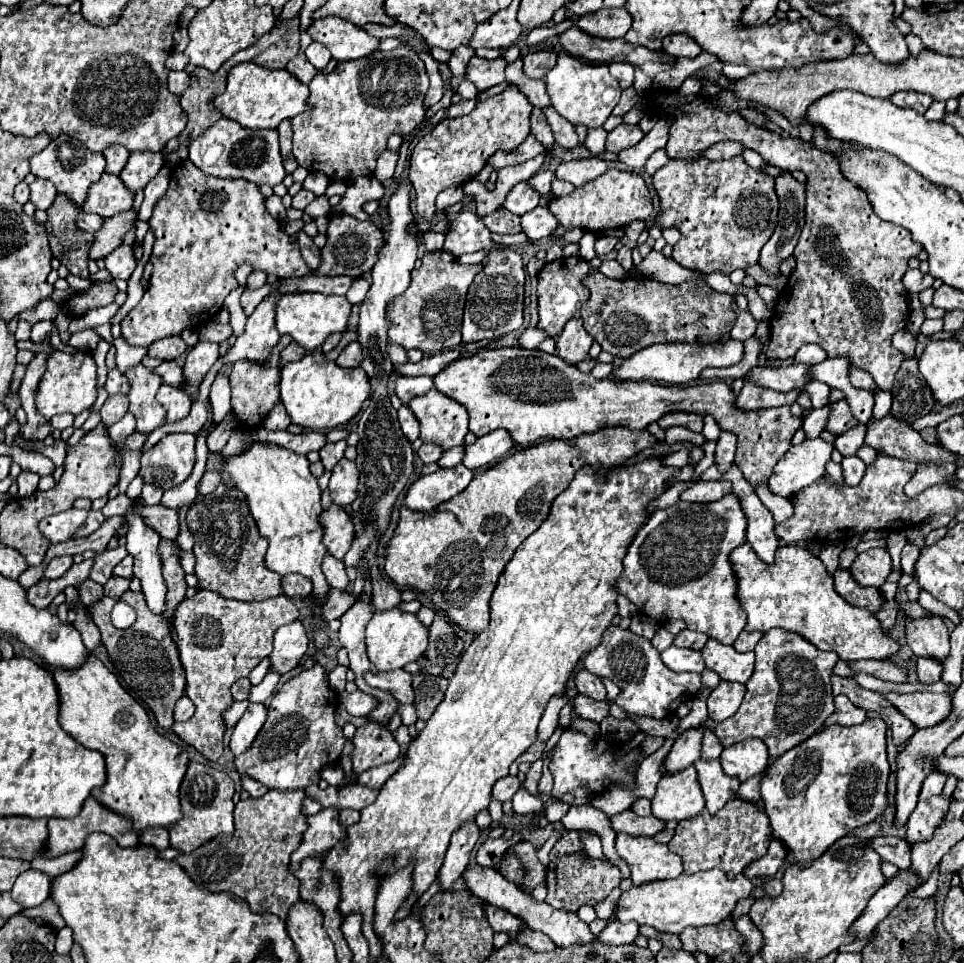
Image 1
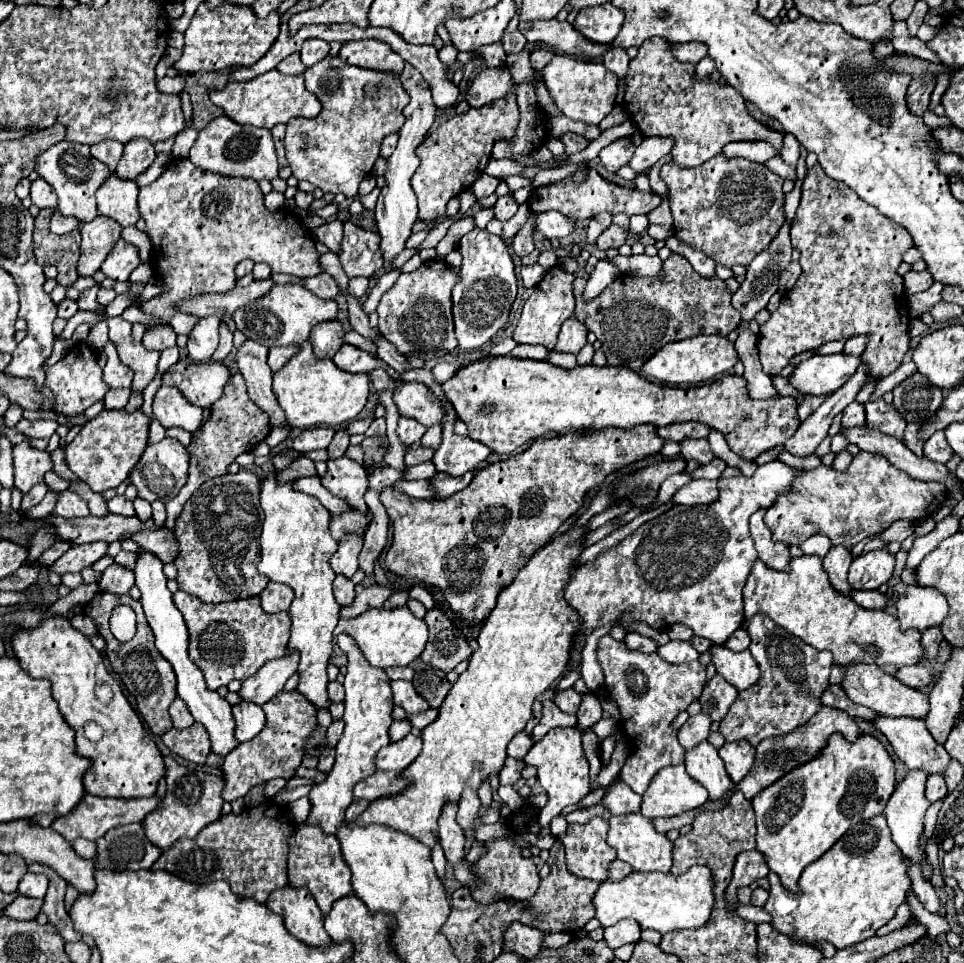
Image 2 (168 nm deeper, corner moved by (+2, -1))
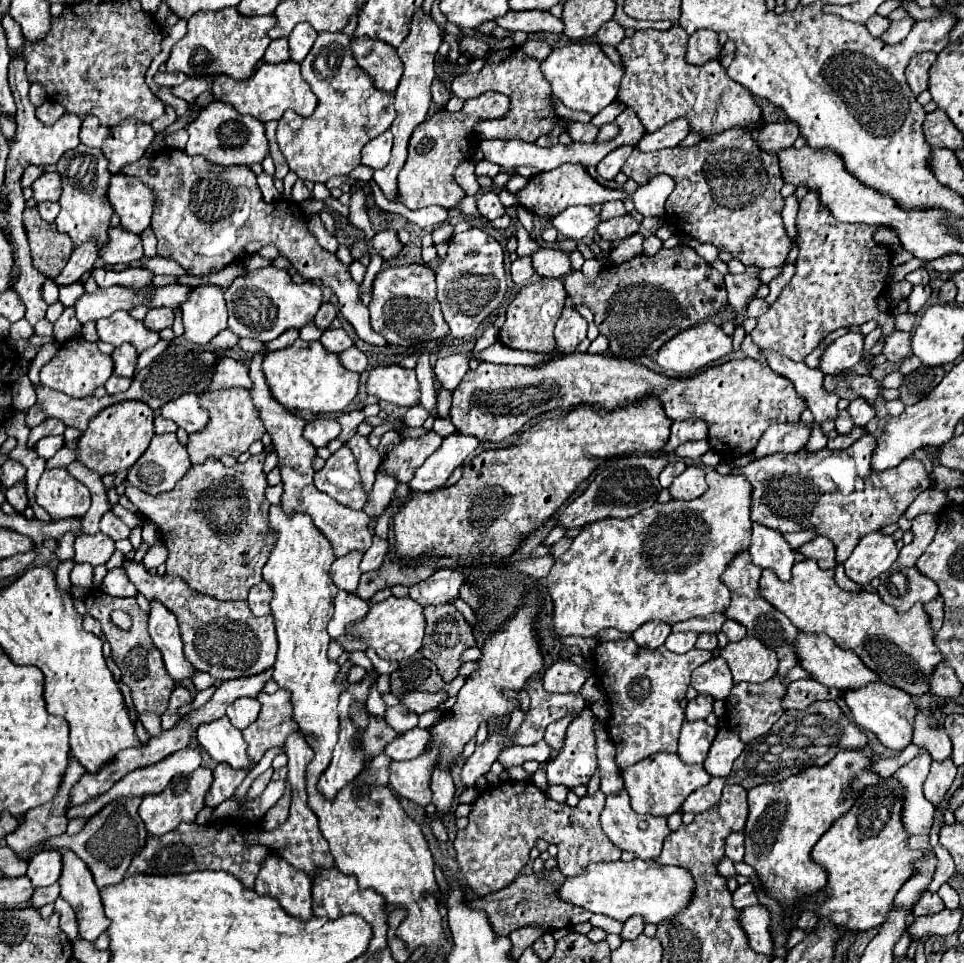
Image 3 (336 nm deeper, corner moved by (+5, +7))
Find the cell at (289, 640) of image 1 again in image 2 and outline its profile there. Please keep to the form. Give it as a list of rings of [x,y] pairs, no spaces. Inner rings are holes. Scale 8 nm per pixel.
[[[286,654],[280,660],[270,660],[268,664],[264,664],[264,668],[260,668],[260,672],[242,682],[242,688],[238,690],[240,700],[254,702],[260,706],[266,704],[284,688],[286,680],[296,672],[296,668],[296,654]]]

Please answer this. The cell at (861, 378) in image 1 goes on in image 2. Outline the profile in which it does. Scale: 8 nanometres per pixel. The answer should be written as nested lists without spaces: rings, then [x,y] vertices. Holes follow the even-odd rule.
[[[844,352],[830,356],[812,356],[798,364],[792,376],[788,376],[790,386],[800,394],[832,394],[848,382],[848,376],[856,372],[860,358],[848,356]]]

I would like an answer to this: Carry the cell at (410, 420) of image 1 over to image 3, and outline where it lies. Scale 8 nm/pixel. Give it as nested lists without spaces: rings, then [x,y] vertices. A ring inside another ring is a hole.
[[[417,404],[417,406],[411,406],[411,408],[405,412],[405,418],[403,418],[403,420],[405,420],[405,424],[407,424],[407,426],[417,428],[417,426],[423,426],[425,418],[427,418],[425,408],[423,408],[421,404]]]

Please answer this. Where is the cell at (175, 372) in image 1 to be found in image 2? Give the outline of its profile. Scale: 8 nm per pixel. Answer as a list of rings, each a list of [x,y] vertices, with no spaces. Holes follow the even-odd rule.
[[[202,362],[202,364],[174,364],[162,384],[178,388],[192,404],[208,408],[222,396],[222,388],[230,378],[228,366],[222,362]]]

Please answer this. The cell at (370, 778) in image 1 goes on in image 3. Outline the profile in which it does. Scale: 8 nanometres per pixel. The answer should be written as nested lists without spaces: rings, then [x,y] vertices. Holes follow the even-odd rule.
[[[413,728],[405,734],[401,734],[399,738],[395,738],[393,742],[387,744],[387,748],[383,750],[385,756],[389,756],[391,760],[411,760],[417,758],[425,752],[425,744],[429,742],[429,732],[421,730],[421,728]]]

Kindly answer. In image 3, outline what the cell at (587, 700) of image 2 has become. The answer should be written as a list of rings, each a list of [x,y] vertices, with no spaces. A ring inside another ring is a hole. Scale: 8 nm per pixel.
[[[589,706],[569,724],[567,740],[561,754],[547,764],[547,782],[565,784],[569,788],[587,784],[597,768],[595,746],[595,714]]]

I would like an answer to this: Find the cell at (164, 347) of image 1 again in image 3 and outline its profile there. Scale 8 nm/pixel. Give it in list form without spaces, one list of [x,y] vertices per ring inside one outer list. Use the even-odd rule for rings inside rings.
[[[153,308],[147,312],[143,324],[153,330],[153,332],[161,332],[163,328],[171,328],[173,324],[173,310],[169,308]]]

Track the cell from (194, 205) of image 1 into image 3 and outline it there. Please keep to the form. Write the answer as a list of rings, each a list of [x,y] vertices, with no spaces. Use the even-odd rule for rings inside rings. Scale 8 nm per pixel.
[[[167,148],[159,154],[155,154],[153,158],[141,158],[135,164],[129,164],[121,172],[141,178],[141,182],[145,182],[153,190],[155,204],[153,204],[151,228],[159,240],[157,252],[159,252],[159,256],[175,260],[179,266],[185,268],[185,272],[189,276],[205,276],[205,274],[217,272],[217,270],[225,268],[227,264],[239,262],[247,256],[259,252],[267,244],[275,244],[279,254],[283,258],[287,258],[291,262],[291,266],[303,278],[311,278],[311,280],[319,278],[323,282],[323,286],[327,286],[335,292],[335,296],[339,300],[341,314],[351,322],[351,326],[355,328],[355,332],[361,340],[365,340],[369,344],[377,344],[377,346],[387,344],[381,334],[373,332],[373,328],[369,324],[369,308],[359,302],[359,284],[353,282],[349,268],[335,254],[323,250],[317,244],[315,236],[309,234],[305,214],[301,212],[297,202],[289,200],[289,204],[285,204],[285,202],[267,204],[261,198],[261,190],[257,186],[257,180],[255,180],[255,174],[251,172],[251,168],[247,168],[247,166],[217,166],[217,164],[207,162],[201,156],[189,156],[183,150]],[[149,168],[153,168],[155,174],[149,174]]]

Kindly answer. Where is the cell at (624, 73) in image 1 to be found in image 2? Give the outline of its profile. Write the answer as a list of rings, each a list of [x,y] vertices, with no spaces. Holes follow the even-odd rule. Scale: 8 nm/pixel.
[[[608,46],[606,54],[604,54],[604,66],[614,72],[618,78],[624,78],[626,76],[626,70],[628,70],[628,54],[626,54],[626,48],[620,48],[620,46]]]

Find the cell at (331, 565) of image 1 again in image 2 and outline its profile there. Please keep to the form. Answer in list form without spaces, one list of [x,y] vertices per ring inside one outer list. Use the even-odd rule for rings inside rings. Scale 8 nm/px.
[[[336,576],[334,580],[334,596],[340,606],[350,606],[354,602],[354,582],[344,580],[344,576]]]

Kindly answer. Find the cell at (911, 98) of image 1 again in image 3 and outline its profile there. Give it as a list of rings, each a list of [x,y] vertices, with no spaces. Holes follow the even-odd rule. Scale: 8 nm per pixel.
[[[923,52],[909,62],[905,74],[907,74],[907,82],[915,96],[919,96],[921,92],[929,88],[929,68],[933,66],[935,58],[937,58],[935,52]]]

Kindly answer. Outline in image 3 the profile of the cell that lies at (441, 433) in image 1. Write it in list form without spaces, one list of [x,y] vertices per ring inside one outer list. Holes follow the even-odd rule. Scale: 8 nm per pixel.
[[[397,364],[375,366],[369,372],[367,392],[379,400],[387,400],[395,406],[405,406],[405,408],[419,404],[421,396],[415,370],[407,370]]]

